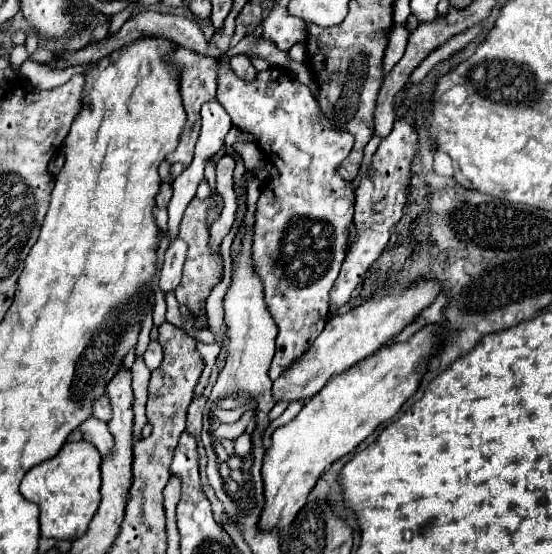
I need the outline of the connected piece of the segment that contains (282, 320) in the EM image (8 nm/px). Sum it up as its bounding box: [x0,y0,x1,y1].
[217,61,355,379]

